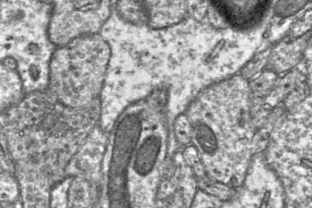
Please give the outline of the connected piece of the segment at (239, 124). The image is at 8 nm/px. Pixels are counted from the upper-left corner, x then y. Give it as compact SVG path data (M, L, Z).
M239 73L203 89L185 112L192 126L191 144L199 153L207 177L234 189L238 189L244 183L253 158L253 137L257 129L250 115L251 98L249 80Z

